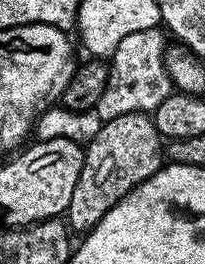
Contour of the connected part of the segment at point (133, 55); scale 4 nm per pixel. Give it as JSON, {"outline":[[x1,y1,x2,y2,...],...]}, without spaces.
{"outline":[[155,28,144,32,132,32,132,36,124,36,124,40,120,40,116,52,108,59,108,84,96,107,103,122,116,116,128,116,128,112,150,114,171,94,172,83,165,66,168,47,165,37,167,38,167,35,161,29]]}

